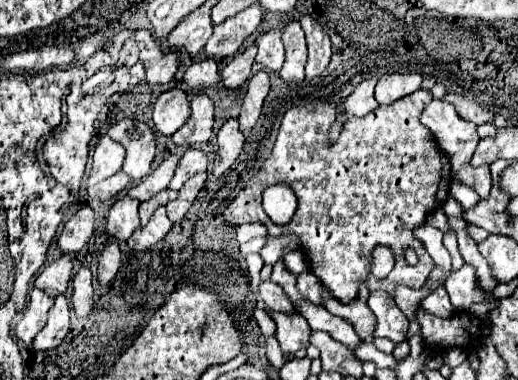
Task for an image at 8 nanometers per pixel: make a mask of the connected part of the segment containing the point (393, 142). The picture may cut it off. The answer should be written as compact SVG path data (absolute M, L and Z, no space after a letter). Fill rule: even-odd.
M416 90L394 104L376 108L364 118L350 118L334 144L328 142L328 130L342 106L314 102L290 108L280 124L278 148L272 148L270 158L258 176L254 176L254 184L240 190L236 200L226 208L226 216L238 226L242 220L264 222L272 228L270 234L294 232L302 240L310 270L342 304L358 296L360 282L366 282L370 292L382 288L382 282L370 274L370 254L378 244L392 248L396 254L396 266L388 274L388 280L410 284L412 278L414 282L416 278L426 278L424 274L430 270L414 266L410 272L402 252L412 248L420 256L418 262L428 260L424 244L414 236L414 228L422 226L428 212L442 208L448 200L450 160L438 152L428 128L420 124L420 116L430 100L432 92ZM274 180L286 180L298 198L298 210L286 226L274 226L262 210L262 192Z

